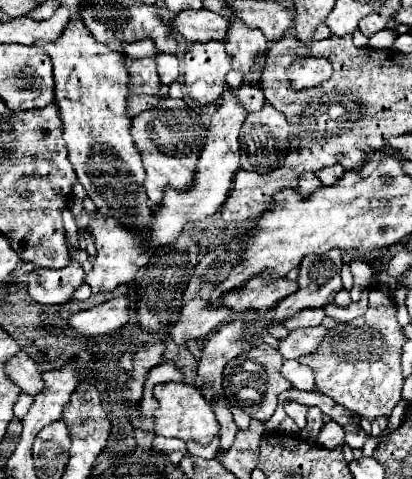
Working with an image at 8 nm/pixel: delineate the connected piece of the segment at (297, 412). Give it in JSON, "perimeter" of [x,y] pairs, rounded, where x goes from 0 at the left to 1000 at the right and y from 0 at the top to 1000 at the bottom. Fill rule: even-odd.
{"perimeter":[[[689,837],[689,854],[694,854],[694,862],[718,879],[718,887],[723,887],[728,896],[738,896],[748,850],[743,850],[743,846],[728,846],[728,841],[718,841],[718,837]]]}

